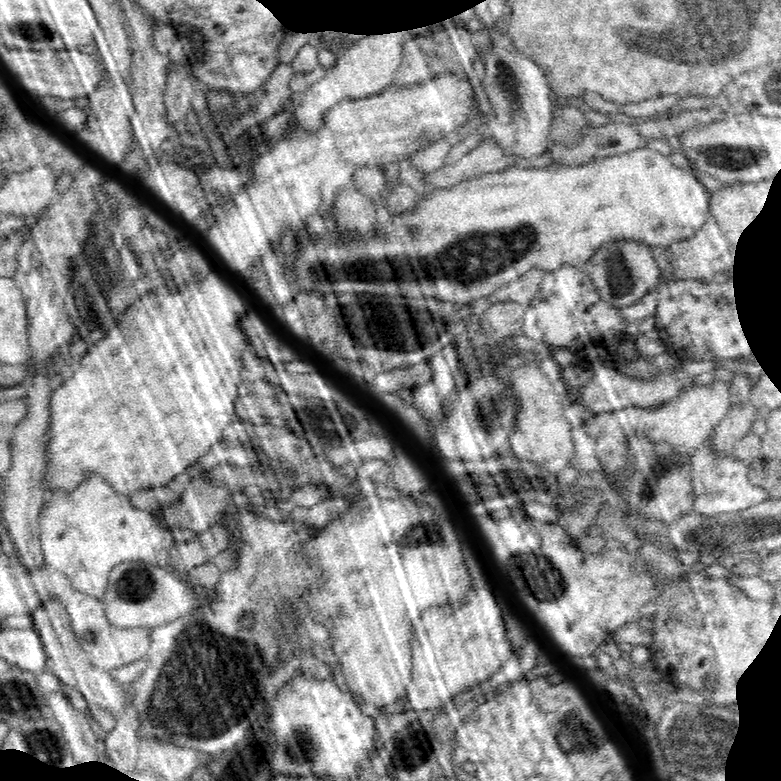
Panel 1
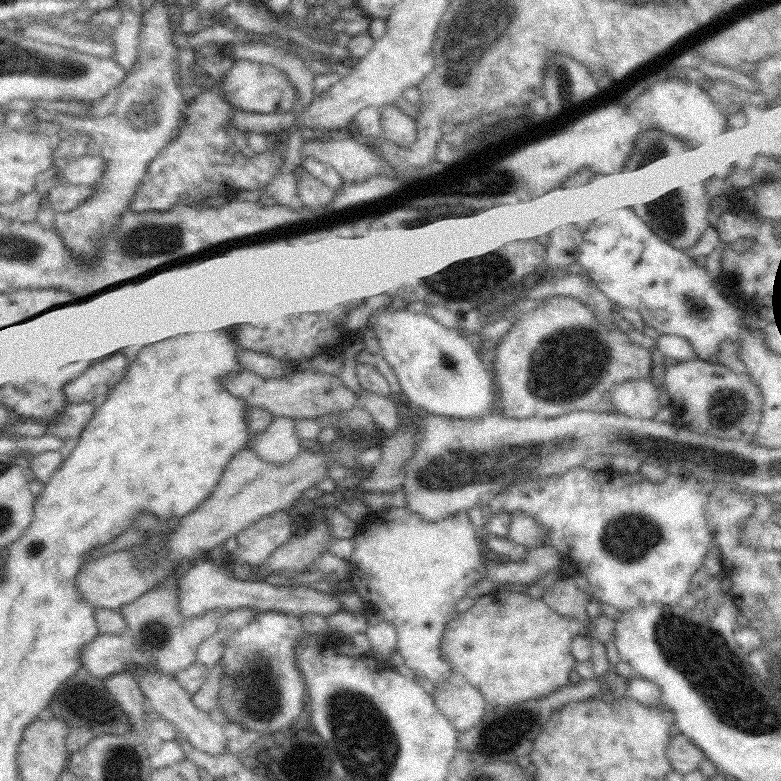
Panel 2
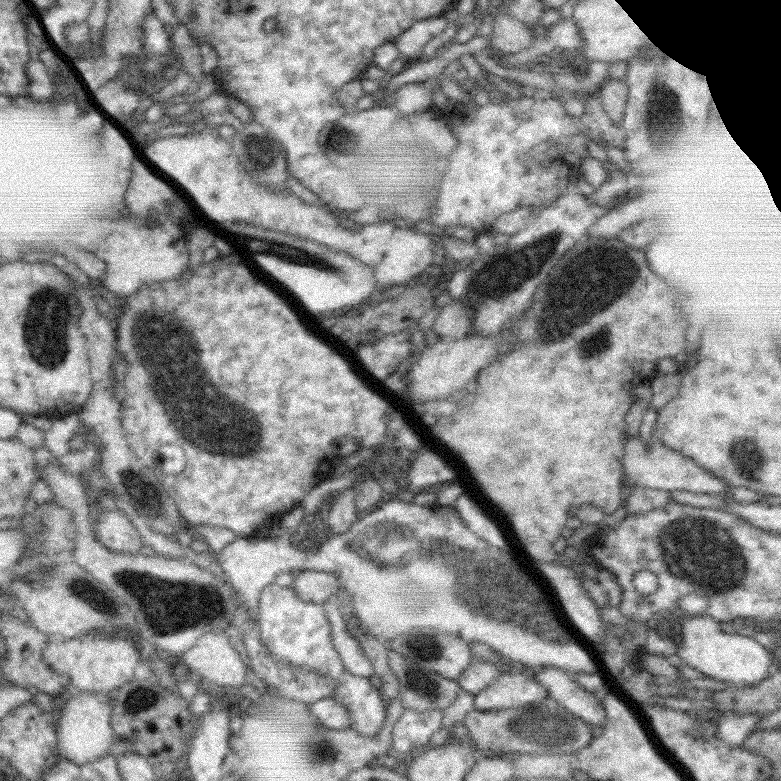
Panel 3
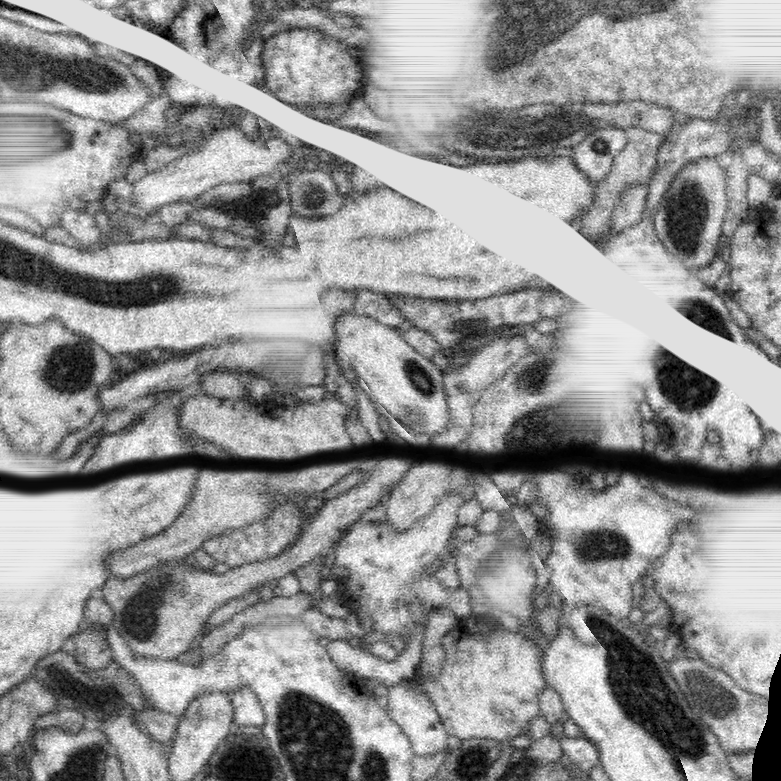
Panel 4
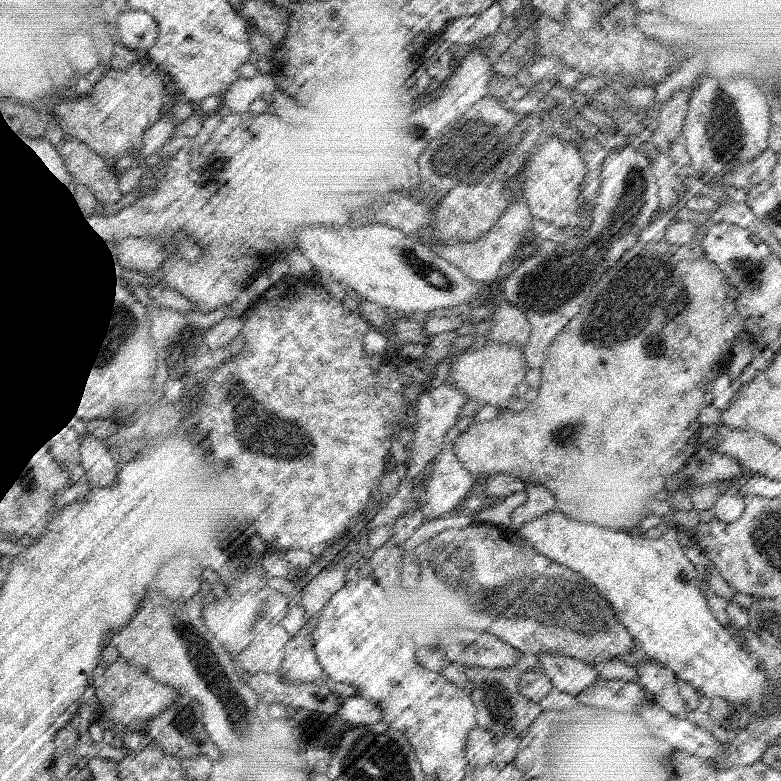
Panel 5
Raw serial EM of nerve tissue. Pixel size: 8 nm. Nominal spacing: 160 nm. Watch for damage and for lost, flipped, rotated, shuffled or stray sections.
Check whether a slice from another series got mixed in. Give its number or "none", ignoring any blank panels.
none

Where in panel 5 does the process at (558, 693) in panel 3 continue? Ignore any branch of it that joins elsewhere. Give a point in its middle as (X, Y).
(683, 735)

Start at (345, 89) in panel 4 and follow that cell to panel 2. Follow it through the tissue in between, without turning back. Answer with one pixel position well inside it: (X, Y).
(255, 88)

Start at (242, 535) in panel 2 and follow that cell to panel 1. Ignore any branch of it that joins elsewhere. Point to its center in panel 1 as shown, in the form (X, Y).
(186, 556)

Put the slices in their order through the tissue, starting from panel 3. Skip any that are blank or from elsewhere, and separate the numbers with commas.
3, 5, 4, 2, 1

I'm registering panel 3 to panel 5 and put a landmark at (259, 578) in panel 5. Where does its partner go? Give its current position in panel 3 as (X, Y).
(201, 572)

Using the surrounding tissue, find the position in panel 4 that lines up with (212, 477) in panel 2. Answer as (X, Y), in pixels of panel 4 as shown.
(203, 483)

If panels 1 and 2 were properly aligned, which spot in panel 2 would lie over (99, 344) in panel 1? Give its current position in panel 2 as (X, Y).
(136, 363)

